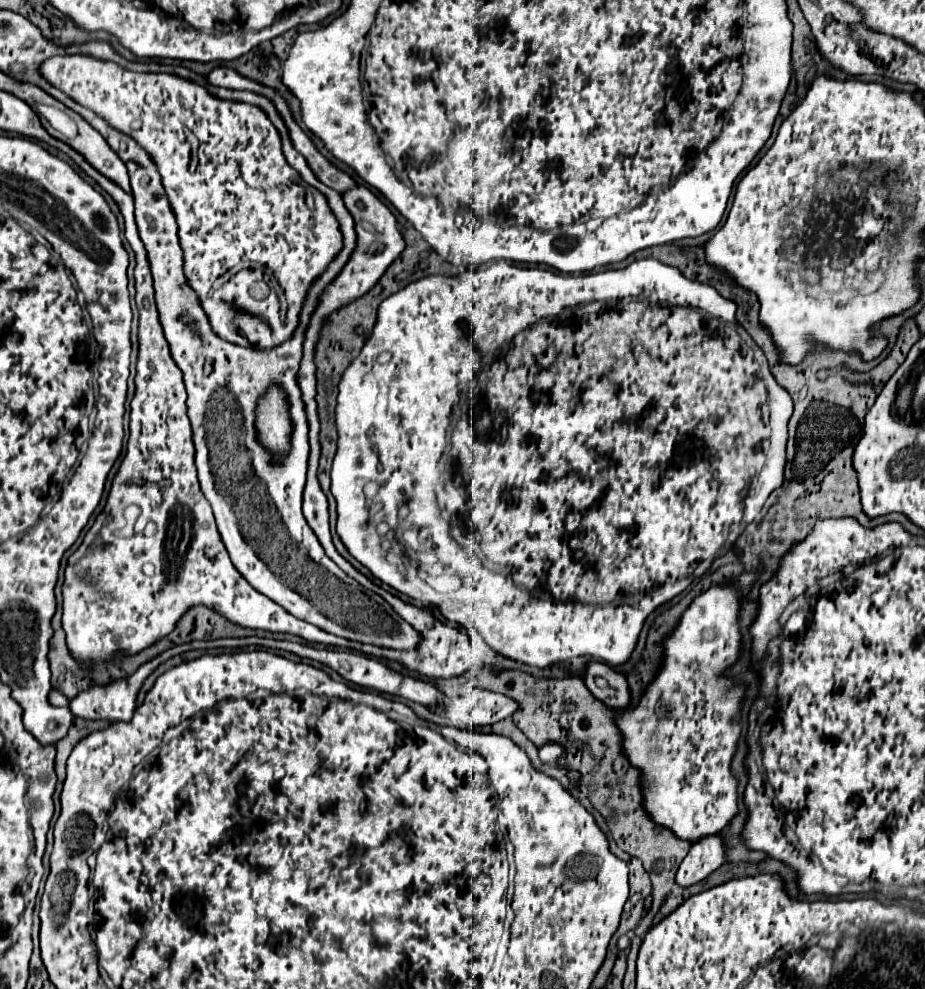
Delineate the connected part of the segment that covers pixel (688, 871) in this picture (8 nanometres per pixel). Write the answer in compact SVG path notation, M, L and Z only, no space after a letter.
M720 835L704 837L692 845L692 849L682 861L676 875L676 883L682 887L700 883L725 862L723 837Z

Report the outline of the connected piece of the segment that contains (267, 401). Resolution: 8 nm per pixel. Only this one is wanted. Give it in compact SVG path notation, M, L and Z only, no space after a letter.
M272 387L258 405L258 433L270 451L286 451L290 443L290 417L286 413L286 395Z

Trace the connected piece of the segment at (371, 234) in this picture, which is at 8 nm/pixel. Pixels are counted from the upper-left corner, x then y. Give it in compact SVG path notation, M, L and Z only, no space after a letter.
M356 185L348 191L342 193L342 199L348 207L348 211L352 213L354 221L356 221L356 249L350 257L350 261L344 265L344 269L338 273L338 277L322 291L320 295L320 303L316 307L316 311L312 313L312 319L310 319L310 327L306 331L308 335L308 341L310 341L310 349L316 347L316 341L318 341L318 333L322 329L322 323L324 323L324 317L330 315L330 311L336 311L338 307L358 299L364 295L364 291L368 291L380 277L382 273L388 269L388 265L402 253L402 247L404 247L404 239L400 235L400 231L396 229L396 219L394 215L390 213L390 209L366 187L362 185Z

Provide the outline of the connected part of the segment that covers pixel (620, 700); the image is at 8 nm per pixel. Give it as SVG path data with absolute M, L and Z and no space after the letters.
M590 661L584 671L584 683L606 707L610 709L624 709L630 705L630 691L626 677L616 673L606 663Z

